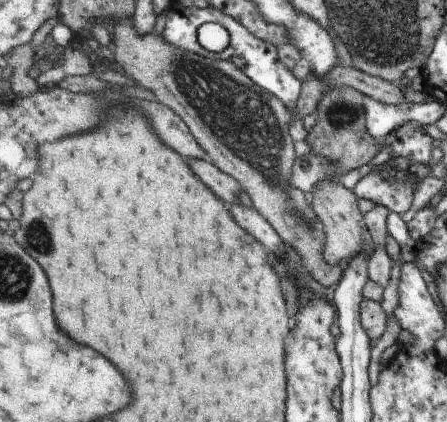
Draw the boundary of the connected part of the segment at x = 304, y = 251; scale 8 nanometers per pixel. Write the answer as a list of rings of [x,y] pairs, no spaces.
[[[135,17],[129,18],[120,18],[117,20],[117,24],[114,28],[114,42],[116,43],[116,59],[117,61],[126,69],[129,76],[133,77],[135,81],[143,85],[144,87],[150,89],[156,97],[158,97],[160,102],[164,102],[166,105],[169,105],[174,111],[178,112],[178,115],[181,115],[186,123],[189,123],[194,135],[198,138],[198,141],[202,144],[203,148],[207,149],[207,152],[211,155],[212,161],[220,166],[222,171],[229,173],[232,177],[235,177],[241,184],[243,189],[249,194],[250,201],[252,201],[253,207],[261,213],[261,216],[277,231],[277,234],[281,236],[281,239],[285,241],[286,244],[292,246],[291,248],[297,252],[299,259],[301,260],[301,265],[303,268],[309,272],[309,274],[325,289],[327,287],[332,287],[332,285],[337,285],[343,276],[342,268],[338,267],[338,264],[330,265],[323,256],[322,249],[325,247],[325,229],[323,223],[318,219],[318,216],[315,214],[313,208],[311,208],[312,203],[309,200],[309,196],[306,195],[300,188],[296,187],[294,184],[291,184],[291,178],[293,177],[294,170],[294,141],[293,137],[290,137],[289,132],[289,119],[294,116],[295,118],[305,118],[308,114],[316,112],[317,105],[321,100],[321,97],[325,94],[325,89],[328,87],[341,87],[348,86],[354,89],[357,89],[360,93],[363,93],[368,98],[372,98],[374,101],[381,103],[382,105],[398,105],[406,101],[405,95],[403,94],[403,89],[399,83],[391,82],[385,79],[382,79],[378,76],[373,76],[363,71],[360,71],[358,68],[352,66],[334,66],[330,69],[327,74],[308,76],[306,80],[303,81],[302,91],[300,91],[300,97],[296,102],[296,107],[294,111],[290,111],[289,108],[285,106],[285,103],[281,102],[281,99],[278,99],[278,96],[275,96],[272,92],[266,91],[263,87],[260,87],[257,83],[254,83],[254,80],[250,79],[250,76],[242,69],[239,68],[234,62],[229,62],[228,60],[216,59],[210,55],[201,55],[198,52],[190,51],[186,48],[181,48],[175,46],[173,43],[170,43],[170,40],[163,34],[159,35],[155,30],[152,30],[150,33],[143,34],[139,27],[137,26],[137,21]]]

